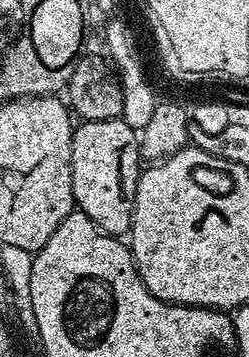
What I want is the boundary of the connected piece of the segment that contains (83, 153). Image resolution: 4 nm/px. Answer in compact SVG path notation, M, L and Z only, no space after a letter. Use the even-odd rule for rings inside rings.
M122 117L111 120L82 121L73 131L71 144L71 188L76 209L81 210L105 234L128 235L133 223L133 205L137 179L143 169L138 131L129 127Z

